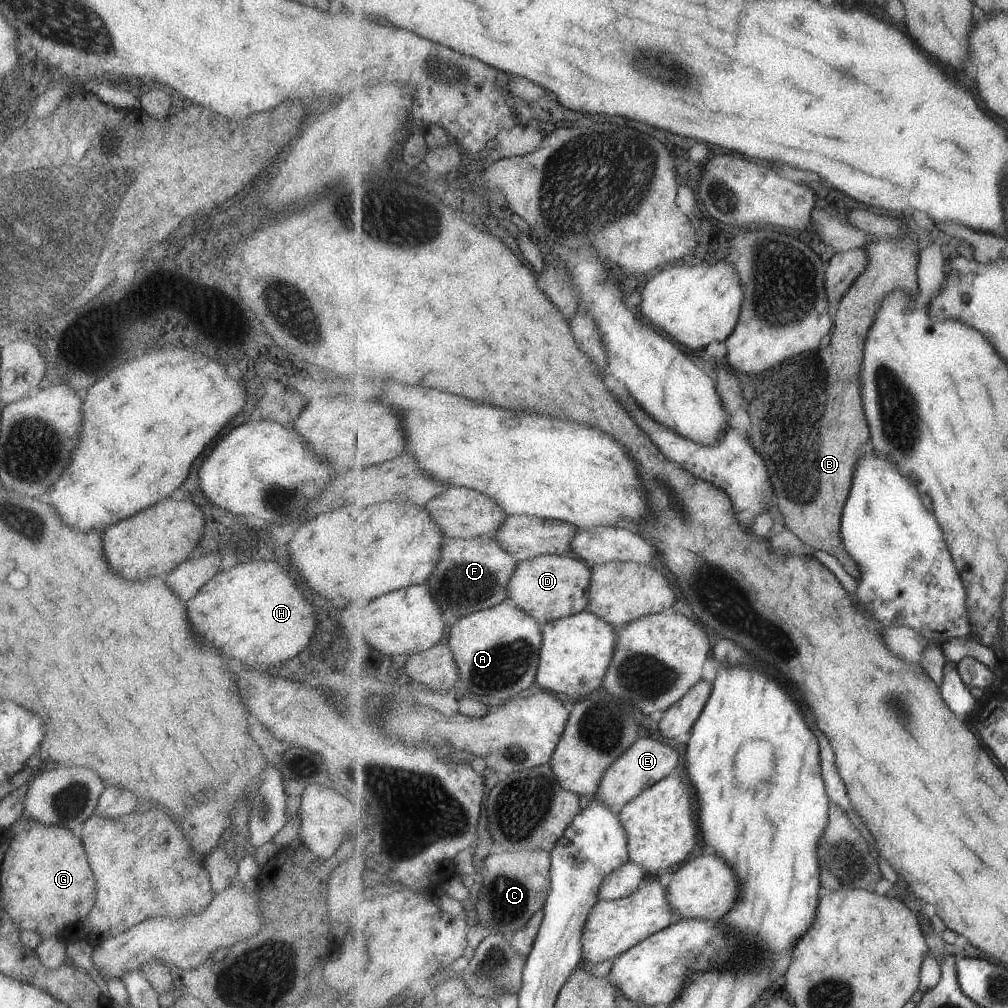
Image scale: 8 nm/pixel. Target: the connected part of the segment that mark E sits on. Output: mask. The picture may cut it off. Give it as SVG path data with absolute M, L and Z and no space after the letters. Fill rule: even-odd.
M639 737L633 746L623 756L619 756L619 760L605 772L604 780L601 780L594 799L614 810L620 809L636 796L671 775L679 766L679 758L681 756L673 746L655 738Z

